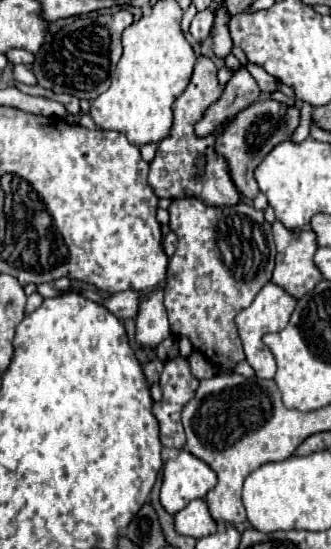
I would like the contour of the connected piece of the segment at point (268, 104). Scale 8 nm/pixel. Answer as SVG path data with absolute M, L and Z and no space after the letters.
M259 100L253 106L241 110L225 128L225 132L217 138L217 152L229 160L229 172L237 186L237 190L247 196L255 198L259 194L259 186L255 180L255 166L281 142L289 140L299 126L301 108L299 106L285 106L275 100Z

